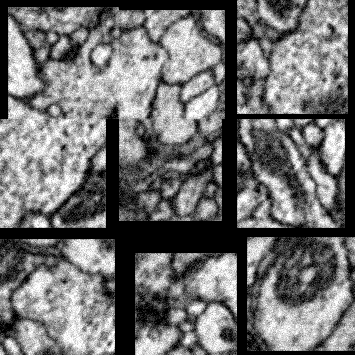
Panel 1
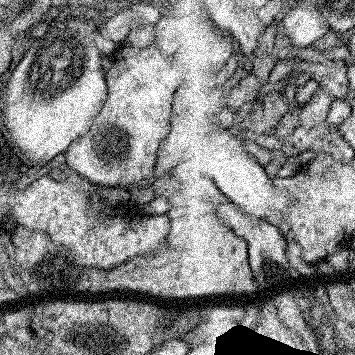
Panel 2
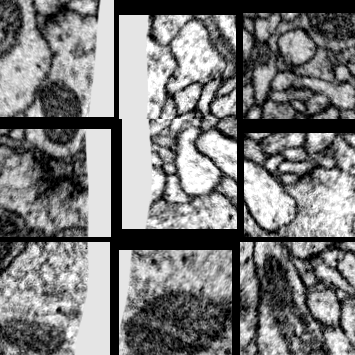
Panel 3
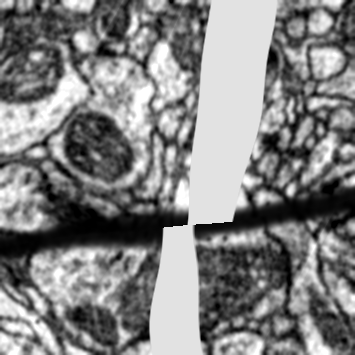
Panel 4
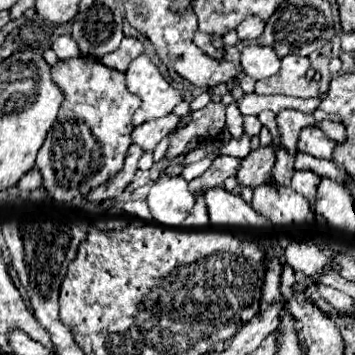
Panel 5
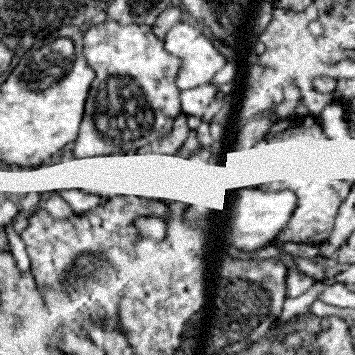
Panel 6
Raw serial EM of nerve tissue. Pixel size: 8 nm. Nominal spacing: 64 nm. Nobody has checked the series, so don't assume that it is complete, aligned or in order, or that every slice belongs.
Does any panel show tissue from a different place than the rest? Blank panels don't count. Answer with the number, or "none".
none

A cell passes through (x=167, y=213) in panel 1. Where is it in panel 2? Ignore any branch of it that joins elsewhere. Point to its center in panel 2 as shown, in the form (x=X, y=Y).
(x=289, y=123)

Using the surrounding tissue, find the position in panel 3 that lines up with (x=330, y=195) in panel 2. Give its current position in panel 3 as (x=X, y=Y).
(x=328, y=205)

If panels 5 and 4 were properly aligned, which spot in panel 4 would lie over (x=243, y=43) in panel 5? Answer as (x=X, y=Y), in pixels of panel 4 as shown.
(x=309, y=41)

